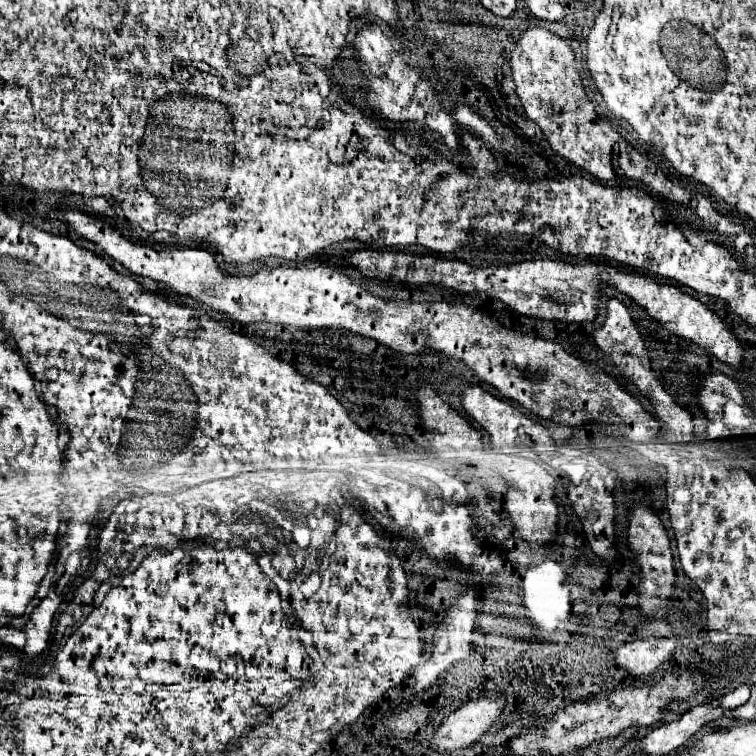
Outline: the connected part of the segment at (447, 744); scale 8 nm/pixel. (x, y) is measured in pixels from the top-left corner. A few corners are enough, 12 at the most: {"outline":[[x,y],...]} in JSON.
{"outline":[[490,692],[450,714],[430,750],[482,740],[506,706]]}

